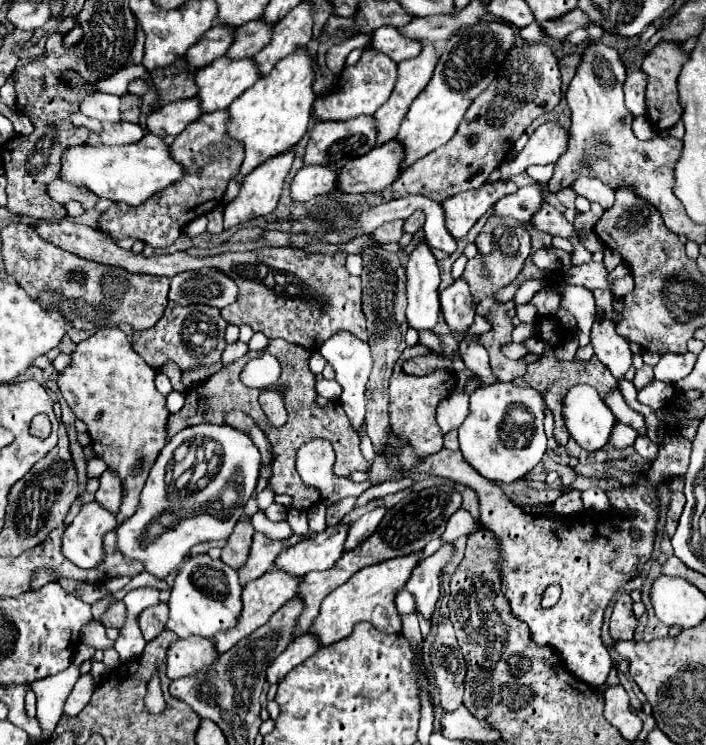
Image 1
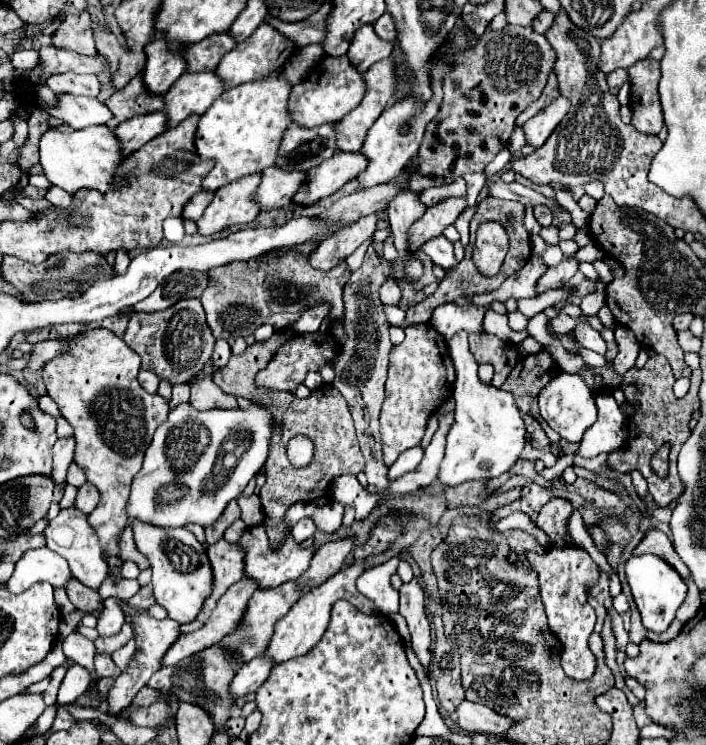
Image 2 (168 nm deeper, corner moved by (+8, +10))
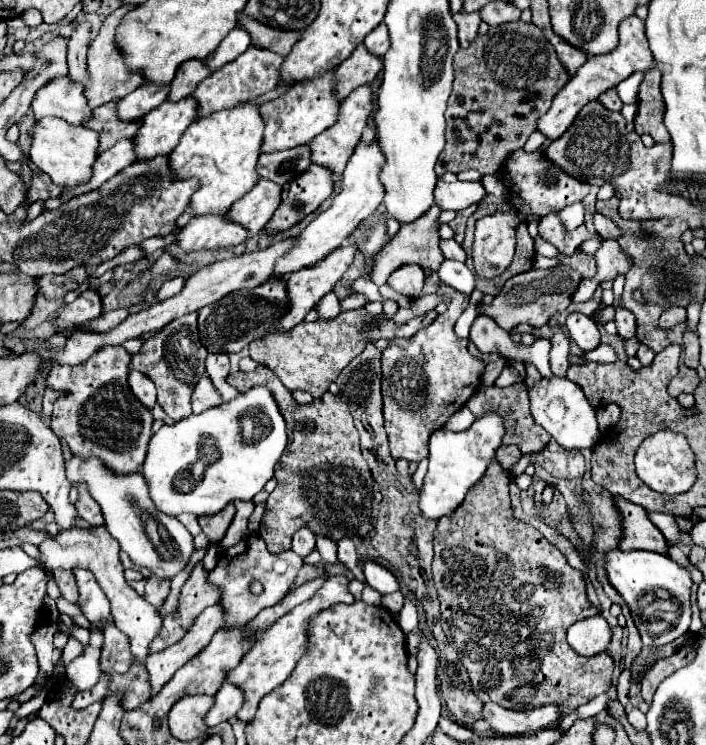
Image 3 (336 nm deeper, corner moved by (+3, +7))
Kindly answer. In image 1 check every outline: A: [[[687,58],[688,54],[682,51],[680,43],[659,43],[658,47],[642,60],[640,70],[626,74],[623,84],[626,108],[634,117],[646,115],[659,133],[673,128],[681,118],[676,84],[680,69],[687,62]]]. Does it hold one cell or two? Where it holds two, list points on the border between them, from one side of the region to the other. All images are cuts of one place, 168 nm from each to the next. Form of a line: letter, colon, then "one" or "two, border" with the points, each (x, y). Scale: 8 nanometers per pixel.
A: two, border (640, 70), (646, 76), (646, 85), (643, 89), (646, 114)

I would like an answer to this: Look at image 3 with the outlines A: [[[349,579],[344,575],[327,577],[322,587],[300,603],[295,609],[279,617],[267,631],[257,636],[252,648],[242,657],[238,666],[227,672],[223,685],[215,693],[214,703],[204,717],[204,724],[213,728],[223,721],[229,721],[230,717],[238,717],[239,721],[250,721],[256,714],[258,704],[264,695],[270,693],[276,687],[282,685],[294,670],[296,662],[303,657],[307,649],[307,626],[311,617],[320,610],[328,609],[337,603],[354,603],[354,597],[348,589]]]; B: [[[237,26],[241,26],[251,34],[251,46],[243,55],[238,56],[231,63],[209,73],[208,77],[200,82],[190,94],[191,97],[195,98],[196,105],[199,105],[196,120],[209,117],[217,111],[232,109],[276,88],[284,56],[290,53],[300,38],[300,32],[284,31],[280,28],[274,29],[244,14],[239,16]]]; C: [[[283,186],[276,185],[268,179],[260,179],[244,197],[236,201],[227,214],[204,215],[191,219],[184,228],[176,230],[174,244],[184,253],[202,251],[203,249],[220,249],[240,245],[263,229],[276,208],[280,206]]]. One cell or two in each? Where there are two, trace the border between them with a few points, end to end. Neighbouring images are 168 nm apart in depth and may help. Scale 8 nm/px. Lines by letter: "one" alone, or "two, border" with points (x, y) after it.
A: two, border (223, 684), (233, 684), (241, 691), (243, 702), (235, 713), (236, 715)
B: two, border (251, 46), (258, 45), (261, 48), (271, 49), (283, 56)
C: two, border (227, 214), (226, 217), (231, 222), (240, 224), (247, 231), (247, 237)

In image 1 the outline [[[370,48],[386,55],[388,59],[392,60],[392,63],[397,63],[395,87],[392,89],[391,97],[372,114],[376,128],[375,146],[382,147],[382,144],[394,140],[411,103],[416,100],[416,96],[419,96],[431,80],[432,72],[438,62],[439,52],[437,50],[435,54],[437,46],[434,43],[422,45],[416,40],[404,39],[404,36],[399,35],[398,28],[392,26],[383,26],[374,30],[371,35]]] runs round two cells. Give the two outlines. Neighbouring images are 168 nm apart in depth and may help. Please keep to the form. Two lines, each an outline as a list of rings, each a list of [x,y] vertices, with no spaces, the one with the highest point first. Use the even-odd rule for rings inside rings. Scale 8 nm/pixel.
[[[383,26],[374,30],[371,35],[370,48],[386,55],[392,63],[416,58],[423,47],[424,45],[416,40],[408,40],[400,36],[397,27]]]
[[[427,43],[416,58],[397,63],[395,87],[392,89],[391,97],[372,114],[372,120],[374,120],[376,128],[376,147],[382,147],[382,144],[394,140],[399,125],[401,125],[411,103],[416,100],[416,96],[419,96],[429,83],[429,80],[431,80],[432,72],[435,70],[439,57],[438,50],[435,54],[435,48],[437,48],[436,44]]]

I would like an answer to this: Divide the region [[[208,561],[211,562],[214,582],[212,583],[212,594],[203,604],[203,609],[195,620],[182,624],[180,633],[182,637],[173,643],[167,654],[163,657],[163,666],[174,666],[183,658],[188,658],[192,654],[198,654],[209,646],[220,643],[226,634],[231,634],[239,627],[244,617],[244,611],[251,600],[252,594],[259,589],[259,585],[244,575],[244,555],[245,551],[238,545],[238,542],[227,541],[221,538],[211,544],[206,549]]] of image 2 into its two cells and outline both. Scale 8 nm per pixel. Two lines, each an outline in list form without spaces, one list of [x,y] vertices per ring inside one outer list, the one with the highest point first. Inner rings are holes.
[[[221,538],[206,549],[208,561],[211,562],[214,582],[212,583],[212,594],[203,604],[203,609],[195,620],[182,624],[180,633],[187,634],[199,630],[211,617],[212,610],[219,601],[219,598],[227,592],[228,588],[235,582],[244,578],[244,555],[245,551],[238,545],[238,542],[227,541]]]
[[[246,576],[241,578],[239,582],[232,584],[227,592],[219,598],[215,609],[212,610],[211,617],[208,618],[205,625],[194,632],[182,634],[182,637],[173,643],[173,646],[169,648],[167,654],[163,657],[163,666],[174,666],[180,660],[183,660],[183,658],[188,658],[188,656],[192,656],[192,654],[198,654],[201,650],[220,643],[220,640],[222,640],[226,634],[231,634],[231,631],[235,631],[236,627],[239,627],[243,620],[244,611],[247,610],[247,605],[251,600],[252,594],[255,594],[255,591],[258,589],[259,585],[256,581]]]

